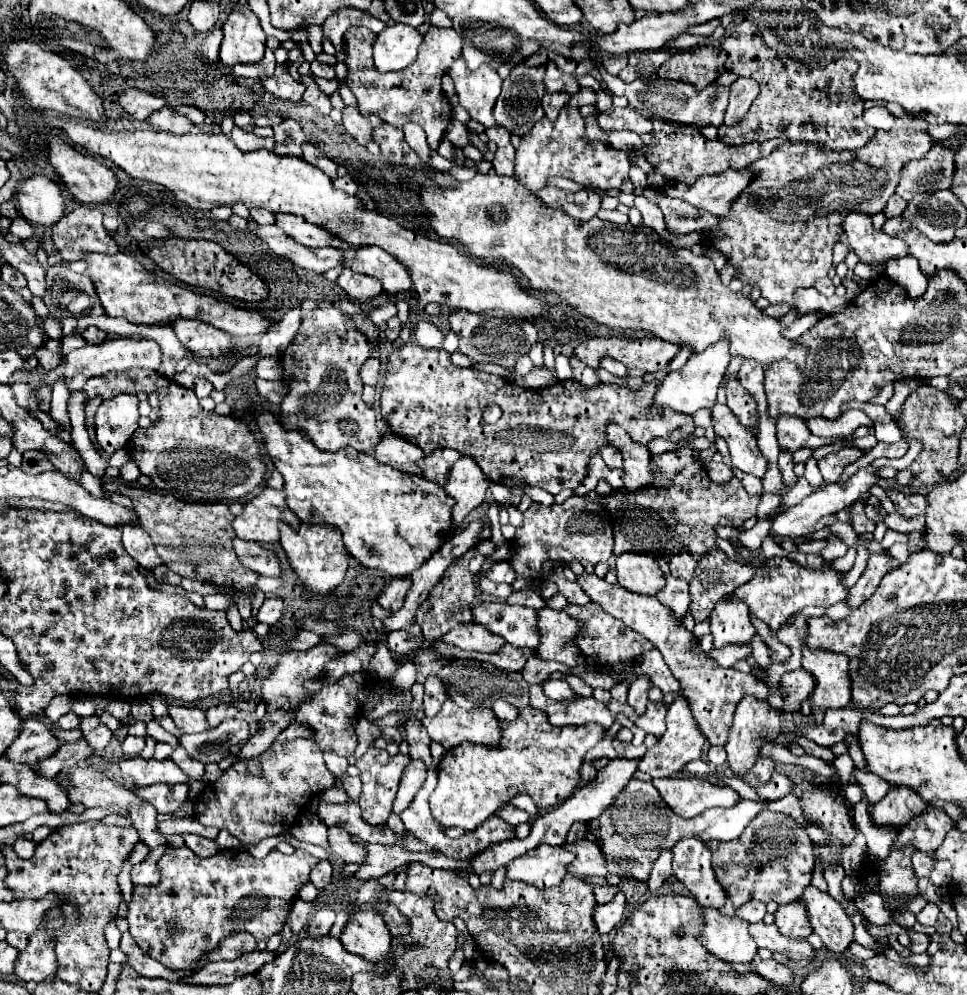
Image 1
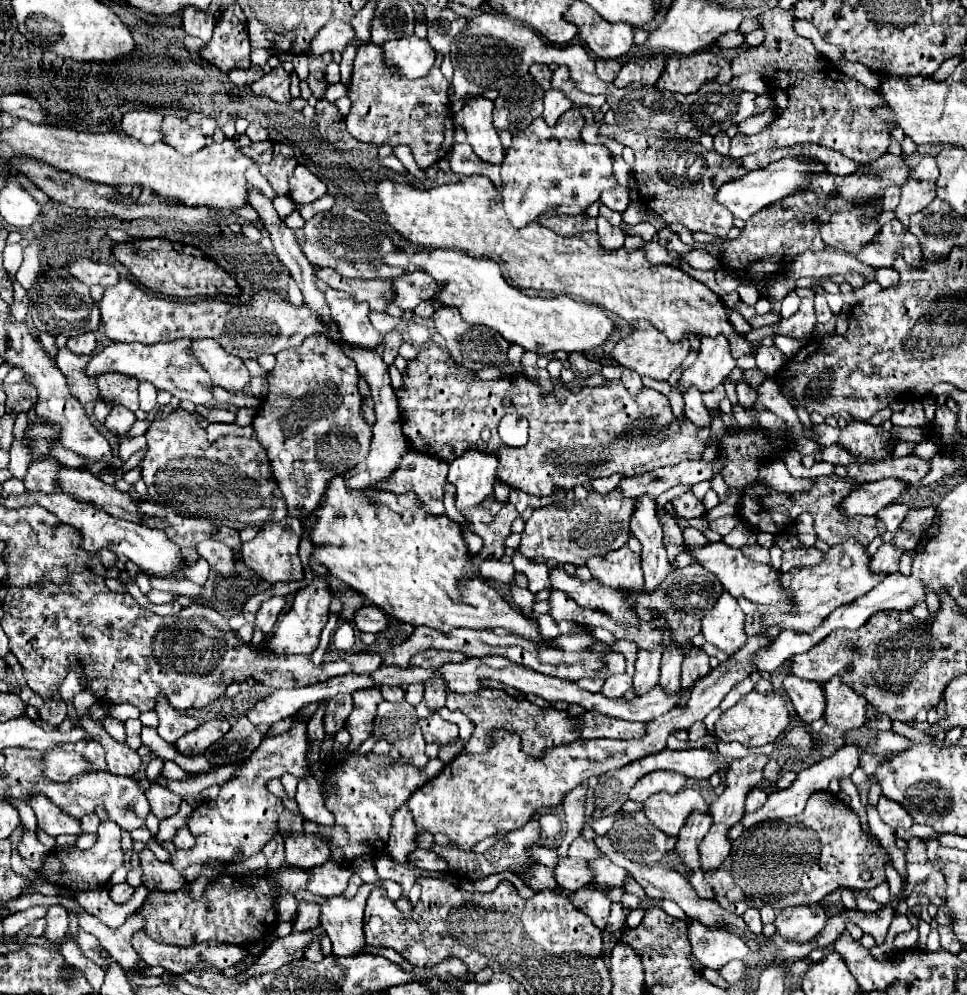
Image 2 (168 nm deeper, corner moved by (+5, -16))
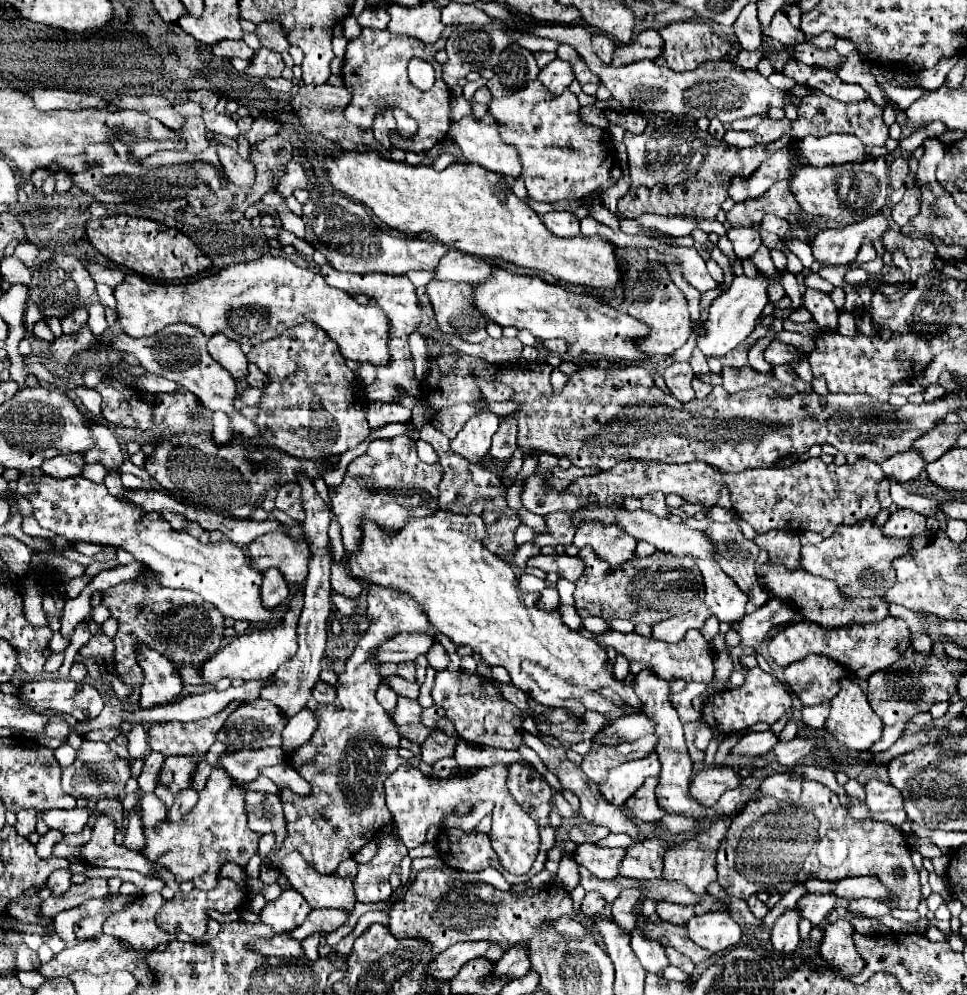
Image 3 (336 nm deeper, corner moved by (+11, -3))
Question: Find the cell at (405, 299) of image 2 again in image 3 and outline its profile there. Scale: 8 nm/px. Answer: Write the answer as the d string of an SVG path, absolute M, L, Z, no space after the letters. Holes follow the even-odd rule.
M449 251L443 255L435 267L435 279L457 279L465 283L477 283L489 275L493 265L485 263L482 258L465 255L459 251Z

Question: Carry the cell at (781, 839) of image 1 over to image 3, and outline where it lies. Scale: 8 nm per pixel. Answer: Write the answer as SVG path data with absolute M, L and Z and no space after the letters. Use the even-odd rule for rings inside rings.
M805 781L801 799L791 807L781 807L777 799L773 797L761 797L755 801L749 801L747 807L753 807L753 819L747 817L733 817L733 823L737 823L737 849L725 847L725 843L719 847L717 853L717 883L723 887L727 897L747 899L749 895L755 895L759 891L767 893L787 893L793 885L805 883L807 879L821 879L821 881L839 881L843 877L859 877L859 875L877 875L881 883L895 893L899 899L899 909L917 909L921 901L921 885L919 885L919 873L911 863L911 849L909 841L903 833L899 833L889 823L879 821L855 821L839 803L837 793L833 793L829 787L817 783L817 781ZM825 835L839 835L839 839L847 847L847 859L839 867L823 867L817 857L817 843Z

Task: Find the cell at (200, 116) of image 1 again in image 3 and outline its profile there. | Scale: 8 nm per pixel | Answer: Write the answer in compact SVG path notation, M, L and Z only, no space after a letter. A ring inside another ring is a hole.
M193 91L191 97L193 97L195 101L199 101L205 111L213 111L215 105L217 105L217 99L219 99L215 93L209 93L209 91Z

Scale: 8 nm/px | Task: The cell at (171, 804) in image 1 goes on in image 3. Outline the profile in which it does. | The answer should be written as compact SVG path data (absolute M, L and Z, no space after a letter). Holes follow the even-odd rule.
M167 757L163 769L157 775L157 783L167 787L173 795L185 791L191 785L191 775L199 759L195 757Z

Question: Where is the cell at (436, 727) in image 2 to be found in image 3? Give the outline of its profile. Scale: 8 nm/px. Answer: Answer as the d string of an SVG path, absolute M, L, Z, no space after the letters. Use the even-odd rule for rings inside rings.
M399 697L399 703L393 711L393 719L397 725L405 725L405 723L421 723L421 703L417 699L409 699L409 697Z

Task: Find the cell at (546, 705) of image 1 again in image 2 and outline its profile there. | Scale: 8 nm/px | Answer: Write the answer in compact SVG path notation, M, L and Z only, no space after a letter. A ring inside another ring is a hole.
M481 688L481 690L471 692L471 694L457 694L457 692L447 690L447 704L445 706L449 710L461 710L475 724L475 730L465 744L465 750L471 754L487 752L493 746L491 736L495 730L507 730L507 732L517 734L521 738L523 752L527 752L533 758L541 758L547 748L577 740L577 736L573 736L575 720L569 718L567 712L559 712L555 708L539 708L527 700L515 700L505 690Z

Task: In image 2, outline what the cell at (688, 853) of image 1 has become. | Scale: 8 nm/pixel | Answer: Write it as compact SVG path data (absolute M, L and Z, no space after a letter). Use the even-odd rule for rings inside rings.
M693 812L687 818L685 828L681 828L681 832L677 836L675 856L681 864L689 866L691 870L699 870L697 868L697 846L705 838L705 834L709 832L711 822L713 820L711 820L709 812Z

